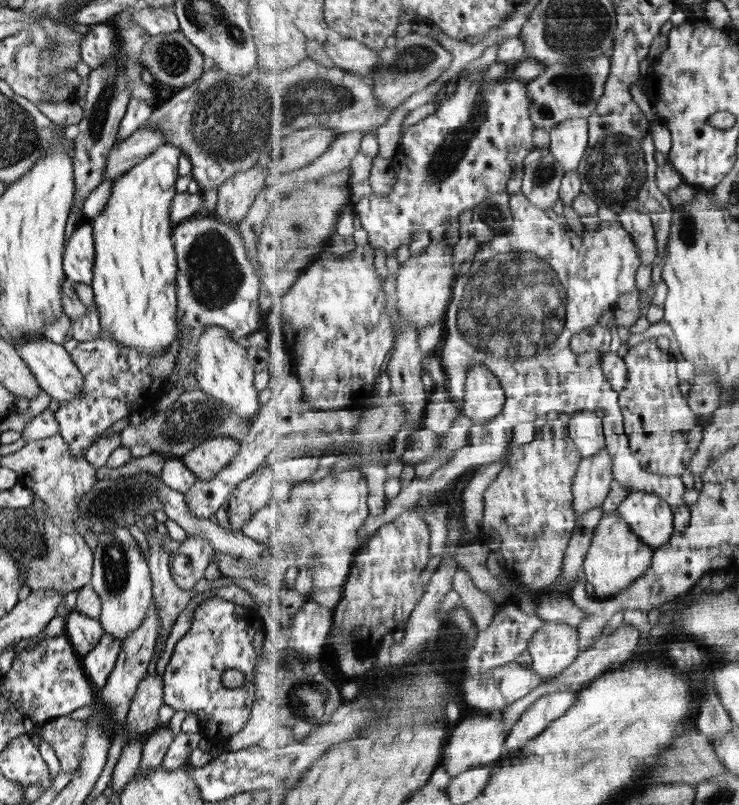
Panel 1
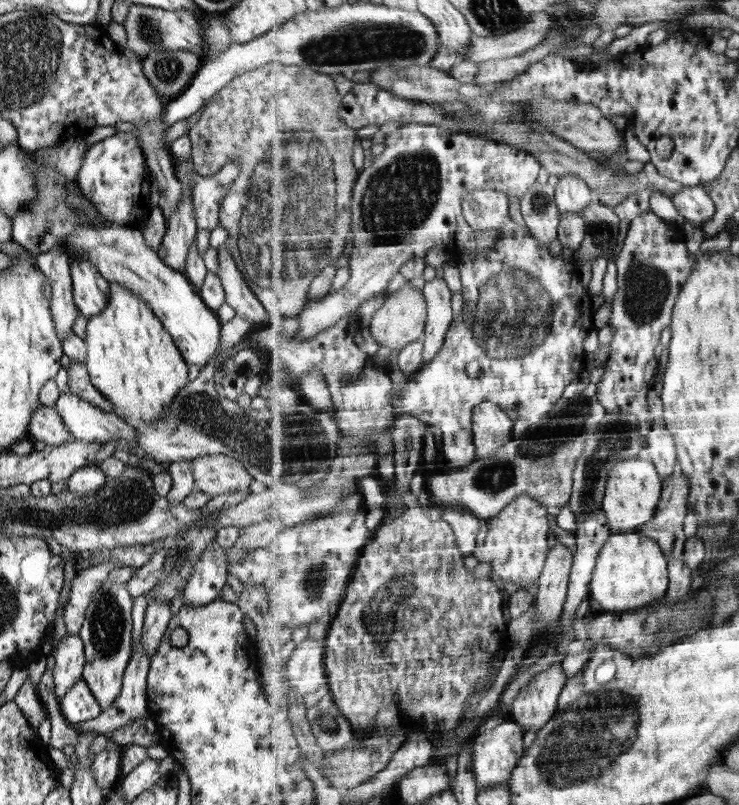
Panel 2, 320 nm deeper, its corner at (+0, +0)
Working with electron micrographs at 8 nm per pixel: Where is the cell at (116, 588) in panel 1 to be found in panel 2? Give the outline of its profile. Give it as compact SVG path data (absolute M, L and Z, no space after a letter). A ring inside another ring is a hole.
M106 578L87 605L85 618L78 631L85 659L81 679L101 711L110 707L119 695L122 674L131 656L131 601L124 583L111 583Z

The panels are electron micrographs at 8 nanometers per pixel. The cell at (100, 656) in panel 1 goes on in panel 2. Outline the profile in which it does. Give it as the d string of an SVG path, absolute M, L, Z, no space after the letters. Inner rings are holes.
M79 679L75 685L59 700L60 714L65 722L73 728L91 718L95 718L101 710L87 689L85 681Z

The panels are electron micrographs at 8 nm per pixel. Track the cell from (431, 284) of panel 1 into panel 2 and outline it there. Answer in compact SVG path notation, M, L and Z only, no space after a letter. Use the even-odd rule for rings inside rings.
M409 282L397 292L387 296L382 307L375 312L369 324L369 330L380 347L390 350L402 350L411 342L423 339L427 324L427 301L423 290L417 291Z

